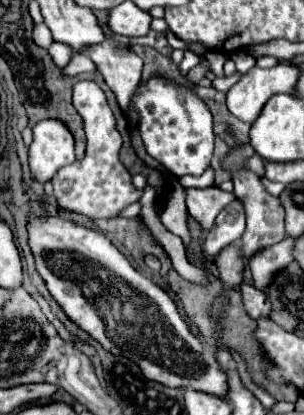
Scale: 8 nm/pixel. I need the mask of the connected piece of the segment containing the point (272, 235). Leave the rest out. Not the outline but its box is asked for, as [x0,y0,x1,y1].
[223,146,285,258]

